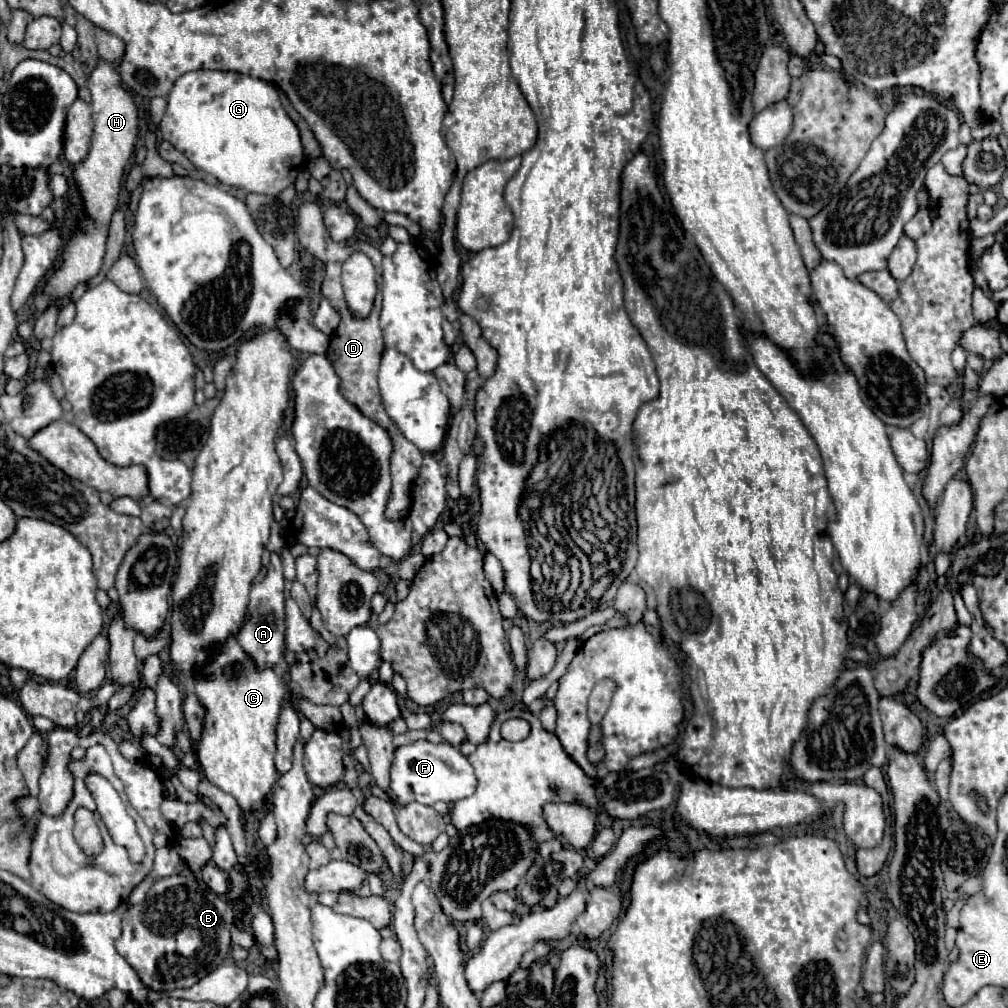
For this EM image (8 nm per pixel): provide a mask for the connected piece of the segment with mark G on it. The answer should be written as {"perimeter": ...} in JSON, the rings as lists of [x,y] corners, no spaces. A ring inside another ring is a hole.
{"perimeter":[[[198,70],[180,76],[166,100],[168,106],[160,122],[160,134],[198,170],[214,176],[224,186],[236,186],[256,194],[280,194],[282,190],[294,186],[294,180],[304,166],[304,148],[300,132],[282,108],[274,84],[238,72]]]}

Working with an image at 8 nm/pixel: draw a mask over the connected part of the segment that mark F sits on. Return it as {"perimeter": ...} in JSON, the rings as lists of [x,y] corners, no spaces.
{"perimeter":[[[418,740],[406,746],[396,748],[392,768],[390,768],[390,788],[382,790],[374,780],[368,784],[368,794],[386,802],[396,802],[398,806],[406,806],[410,802],[420,802],[434,806],[436,802],[458,802],[476,790],[476,776],[468,758],[448,742],[432,744],[428,740]]]}

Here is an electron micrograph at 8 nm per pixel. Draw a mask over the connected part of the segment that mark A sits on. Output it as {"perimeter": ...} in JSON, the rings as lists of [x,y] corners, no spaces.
{"perimeter":[[[272,552],[270,556],[266,578],[258,584],[252,584],[246,618],[236,638],[260,668],[276,666],[280,662],[284,652],[284,576],[282,576],[282,556],[278,552]]]}

